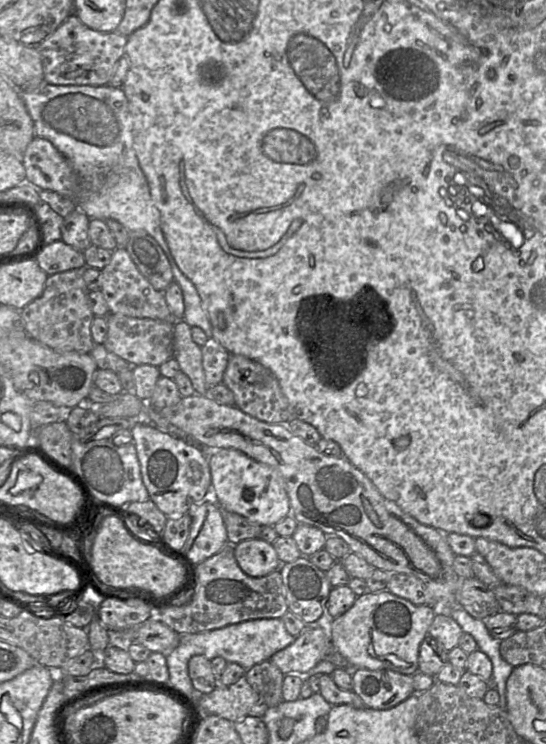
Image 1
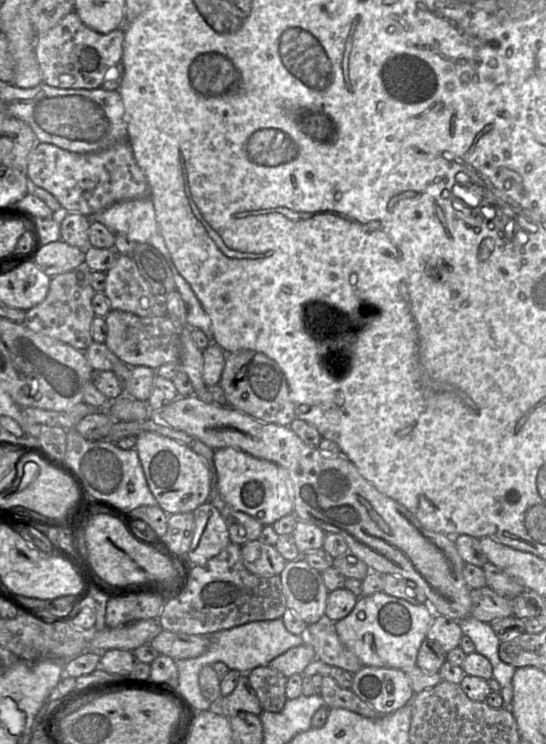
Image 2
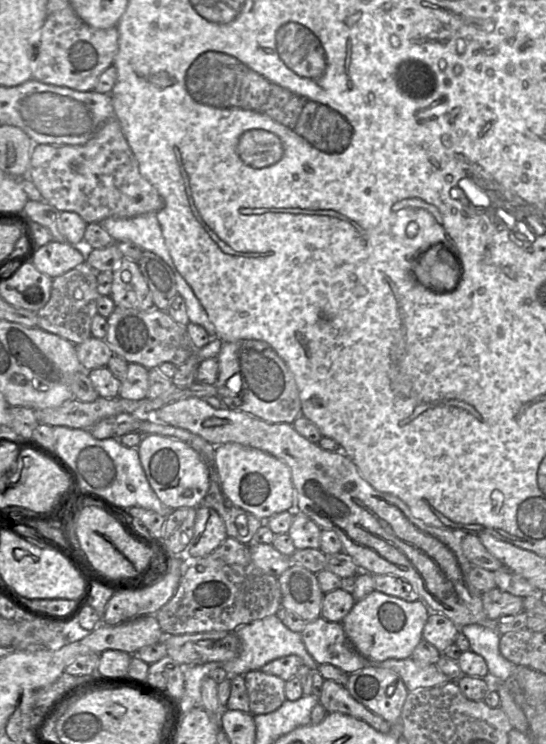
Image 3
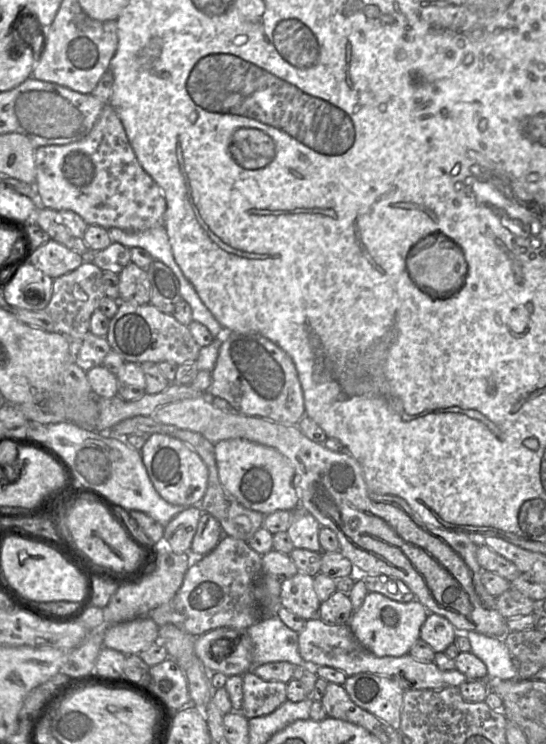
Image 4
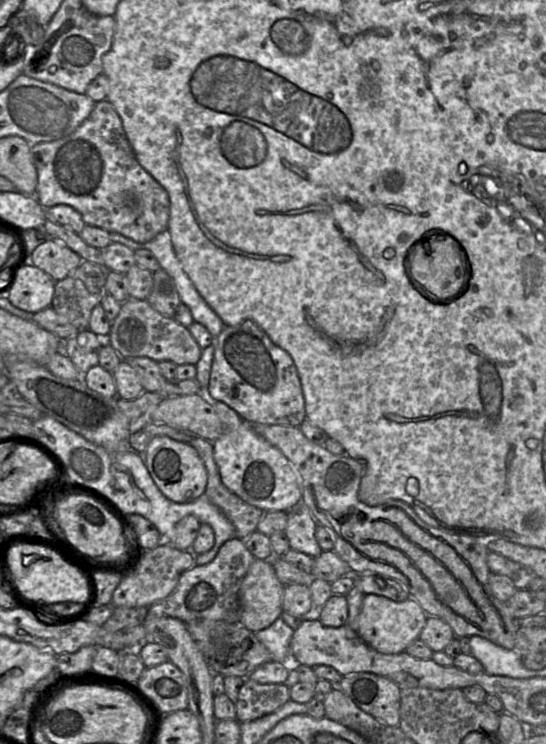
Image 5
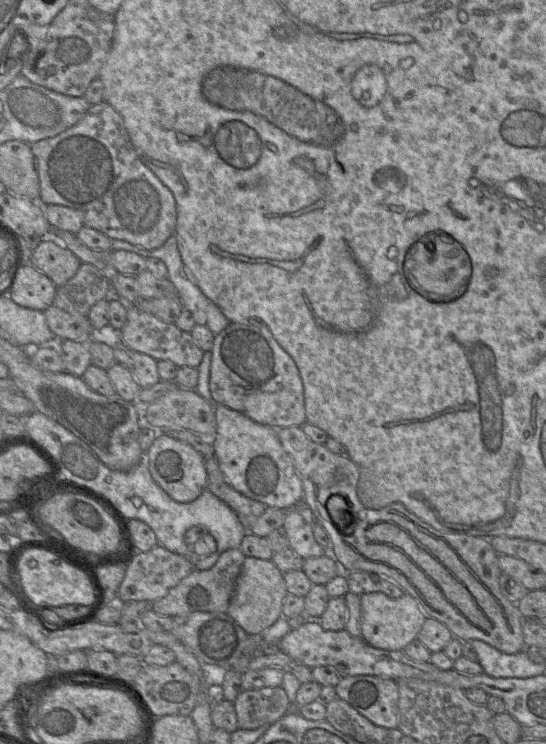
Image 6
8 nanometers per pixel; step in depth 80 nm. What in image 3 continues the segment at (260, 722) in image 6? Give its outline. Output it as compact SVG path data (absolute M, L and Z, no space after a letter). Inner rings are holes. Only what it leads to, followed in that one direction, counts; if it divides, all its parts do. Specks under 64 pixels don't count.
M252 670L244 675L244 679L252 715L271 713L286 700L286 681L278 676Z

